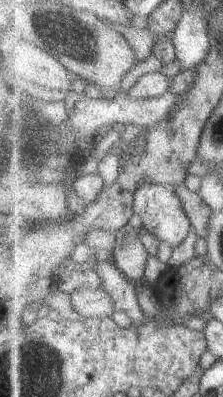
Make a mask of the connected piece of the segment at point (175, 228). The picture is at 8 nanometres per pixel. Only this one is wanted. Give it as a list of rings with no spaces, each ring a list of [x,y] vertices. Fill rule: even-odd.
[[[155,183],[139,188],[135,210],[143,219],[144,228],[173,248],[183,244],[195,231],[183,199],[168,186]]]

